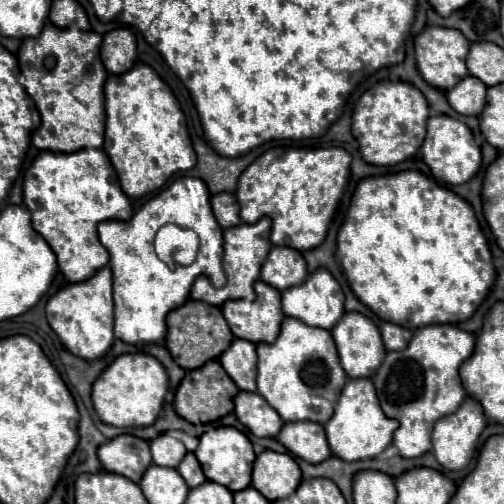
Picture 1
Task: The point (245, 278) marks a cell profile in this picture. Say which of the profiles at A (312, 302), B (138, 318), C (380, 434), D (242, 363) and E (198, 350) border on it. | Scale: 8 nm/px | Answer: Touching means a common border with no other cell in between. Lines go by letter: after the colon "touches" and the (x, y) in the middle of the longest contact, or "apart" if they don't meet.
A: apart
B: touches (207, 277)
C: apart
D: apart
E: touches (204, 302)

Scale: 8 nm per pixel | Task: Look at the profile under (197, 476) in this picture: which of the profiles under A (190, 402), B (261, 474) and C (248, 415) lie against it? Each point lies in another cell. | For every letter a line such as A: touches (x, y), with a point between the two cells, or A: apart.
A: apart
B: apart
C: apart

